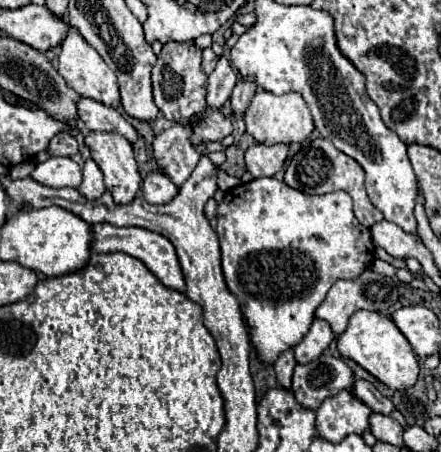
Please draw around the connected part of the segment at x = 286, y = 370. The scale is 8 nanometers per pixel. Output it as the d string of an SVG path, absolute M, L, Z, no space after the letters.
M288 349L284 351L278 361L274 363L274 371L276 371L276 379L278 379L278 385L282 389L290 389L290 381L292 381L292 371L296 367L296 359L294 359L294 351Z

